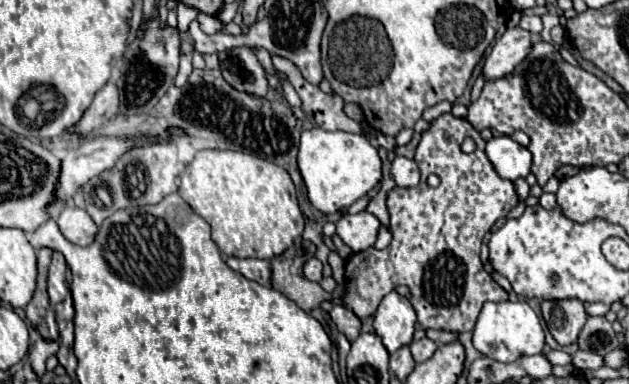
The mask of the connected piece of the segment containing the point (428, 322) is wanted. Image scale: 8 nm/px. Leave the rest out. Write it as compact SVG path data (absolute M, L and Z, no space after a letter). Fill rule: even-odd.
M442 114L436 118L428 132L422 134L422 140L416 148L416 162L422 164L422 182L418 188L392 188L386 198L386 206L390 212L390 232L392 242L384 250L376 250L374 246L350 254L346 258L344 270L346 270L346 294L344 294L344 306L352 310L360 320L374 316L378 310L380 300L390 294L398 284L404 284L410 288L410 302L418 314L418 324L428 330L452 330L452 332L466 332L472 330L478 318L478 312L482 310L484 302L504 302L508 300L506 290L494 282L494 278L484 270L480 260L480 246L484 234L494 226L498 218L504 218L516 204L518 196L510 180L504 180L496 174L494 166L484 154L486 142L482 140L480 132L464 118L454 118L452 114ZM450 134L452 140L446 140L444 136ZM464 138L474 138L476 152L464 154L460 150L460 144ZM430 174L440 176L440 186L430 188L426 184L426 178Z

